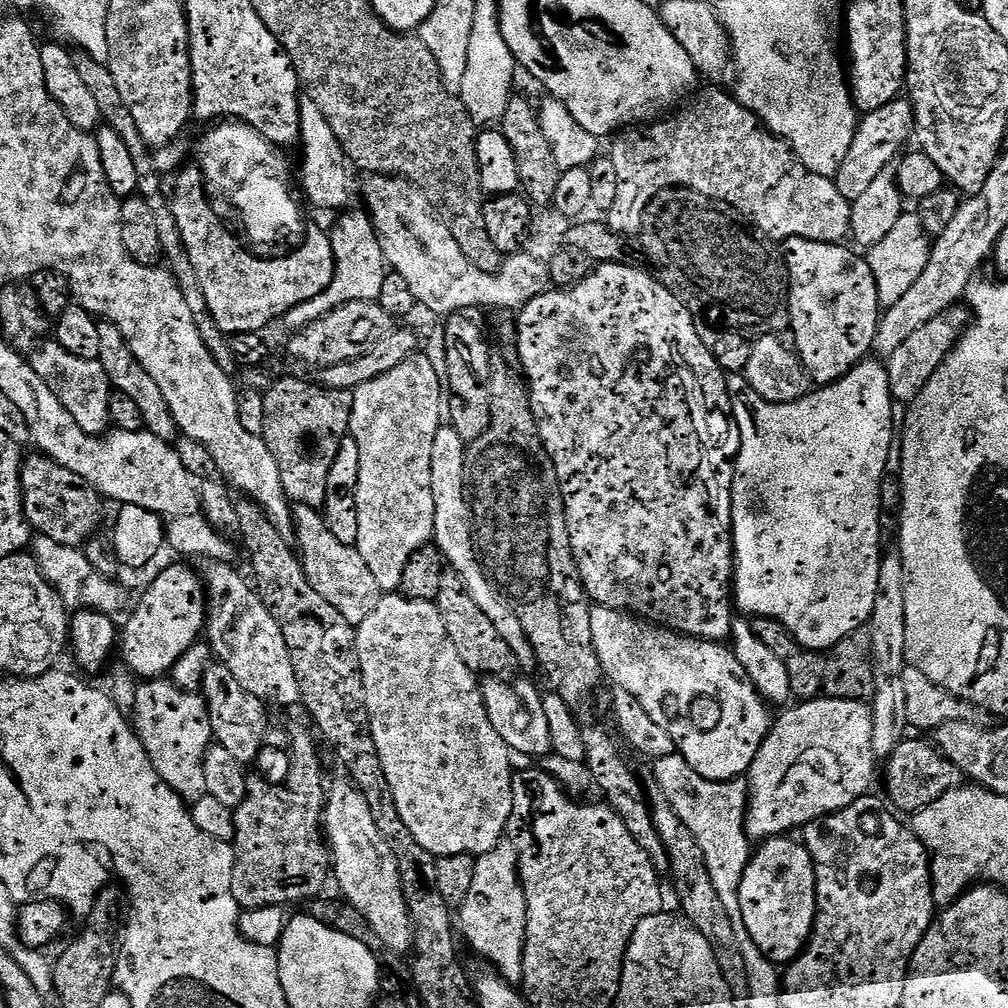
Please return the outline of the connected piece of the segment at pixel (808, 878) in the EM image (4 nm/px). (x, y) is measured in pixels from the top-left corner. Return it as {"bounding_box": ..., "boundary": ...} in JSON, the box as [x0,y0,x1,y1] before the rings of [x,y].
{"bounding_box":[740,835,816,966],"boundary":[[[787,835],[777,836],[771,840],[763,841],[759,845],[760,848],[751,853],[743,874],[741,874],[740,884],[740,902],[741,902],[741,916],[744,919],[744,925],[748,931],[748,939],[752,940],[754,946],[760,951],[760,956],[767,958],[777,966],[787,966],[796,959],[797,956],[803,951],[804,945],[812,932],[812,923],[816,920],[816,864],[812,861],[812,853],[808,851],[807,847],[799,839],[788,840]]]}

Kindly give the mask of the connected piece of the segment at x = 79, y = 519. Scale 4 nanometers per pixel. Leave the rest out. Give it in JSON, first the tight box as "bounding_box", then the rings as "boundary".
{"bounding_box":[20,454,102,549],"boundary":[[[45,454],[35,455],[30,458],[25,457],[20,468],[24,519],[35,533],[48,538],[56,545],[75,549],[83,547],[82,544],[93,534],[94,527],[100,522],[98,515],[102,512],[101,497],[91,487],[81,483],[80,478],[76,474],[70,472],[62,465],[58,465]]]}

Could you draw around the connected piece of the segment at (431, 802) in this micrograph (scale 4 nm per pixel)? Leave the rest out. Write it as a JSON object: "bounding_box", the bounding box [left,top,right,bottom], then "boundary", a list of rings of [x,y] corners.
{"bounding_box":[357,594,514,858],"boundary":[[[401,594],[381,595],[374,610],[370,611],[366,620],[357,627],[360,633],[359,656],[363,663],[365,702],[363,711],[368,711],[367,730],[374,732],[374,756],[378,768],[384,771],[384,780],[388,783],[388,792],[392,795],[392,804],[404,823],[404,828],[416,839],[416,844],[424,852],[429,852],[432,858],[454,855],[480,857],[493,852],[500,842],[505,839],[504,831],[508,828],[508,819],[514,816],[512,760],[510,749],[506,742],[498,736],[497,730],[487,718],[487,710],[481,698],[481,687],[476,684],[478,676],[471,672],[466,664],[457,658],[453,640],[454,632],[450,624],[446,624],[445,615],[440,613],[436,604],[431,600],[408,600]]]}

